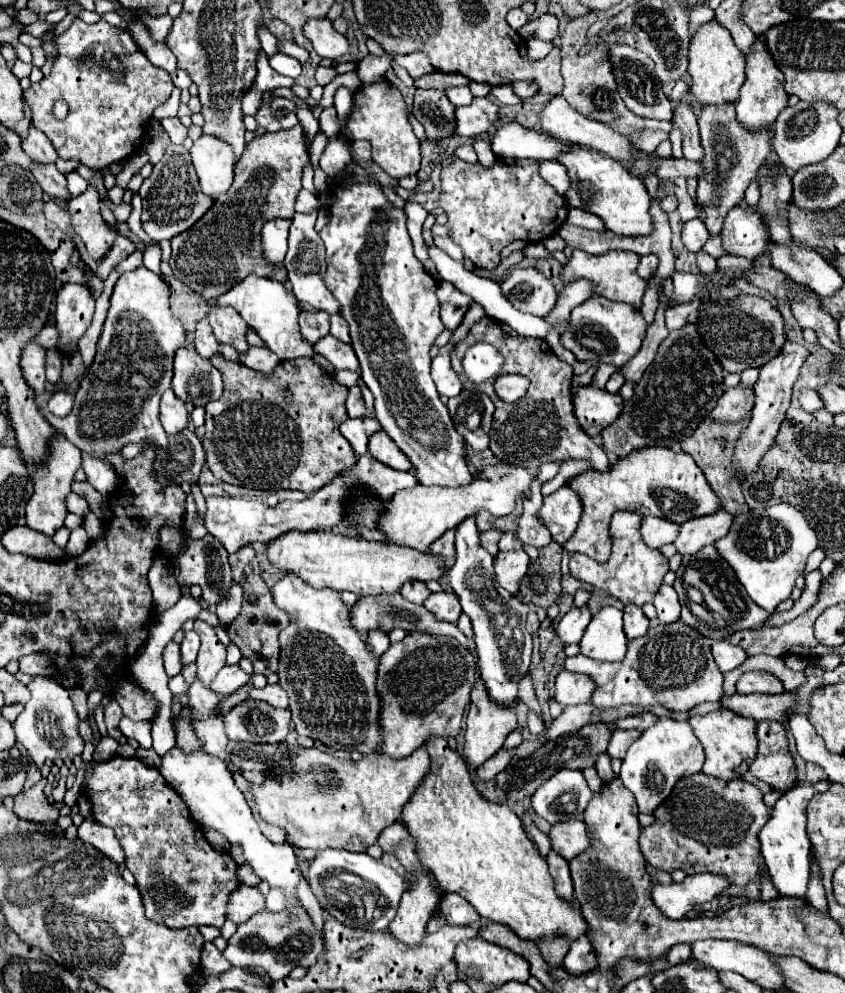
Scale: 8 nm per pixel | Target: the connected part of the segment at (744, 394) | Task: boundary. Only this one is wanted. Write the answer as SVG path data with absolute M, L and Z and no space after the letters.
M738 384L734 388L726 388L722 398L714 406L712 416L724 422L738 422L752 412L752 406L754 406L754 388L744 388L742 384Z

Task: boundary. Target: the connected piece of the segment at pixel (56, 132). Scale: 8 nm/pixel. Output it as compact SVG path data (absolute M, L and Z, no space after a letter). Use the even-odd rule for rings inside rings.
M74 20L72 26L56 38L56 46L60 54L50 76L23 92L34 114L32 124L52 140L58 156L64 160L80 158L84 166L94 170L126 160L152 120L154 108L170 98L174 90L170 74L156 68L130 34L104 20L98 24ZM56 100L64 100L70 108L64 120L52 114Z

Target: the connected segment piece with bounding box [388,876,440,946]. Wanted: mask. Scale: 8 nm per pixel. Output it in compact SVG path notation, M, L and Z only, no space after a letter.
M414 876L412 882L416 884L410 894L402 896L400 908L396 918L390 922L388 930L392 936L408 946L418 946L424 938L426 924L432 916L432 910L438 906L440 896L430 886L430 878Z

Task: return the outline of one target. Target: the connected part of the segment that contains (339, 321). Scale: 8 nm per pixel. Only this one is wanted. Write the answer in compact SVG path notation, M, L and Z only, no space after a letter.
M334 314L334 316L330 316L330 334L332 336L336 336L338 340L342 340L342 342L346 342L346 344L350 344L350 334L348 334L348 322L340 316L340 314Z

